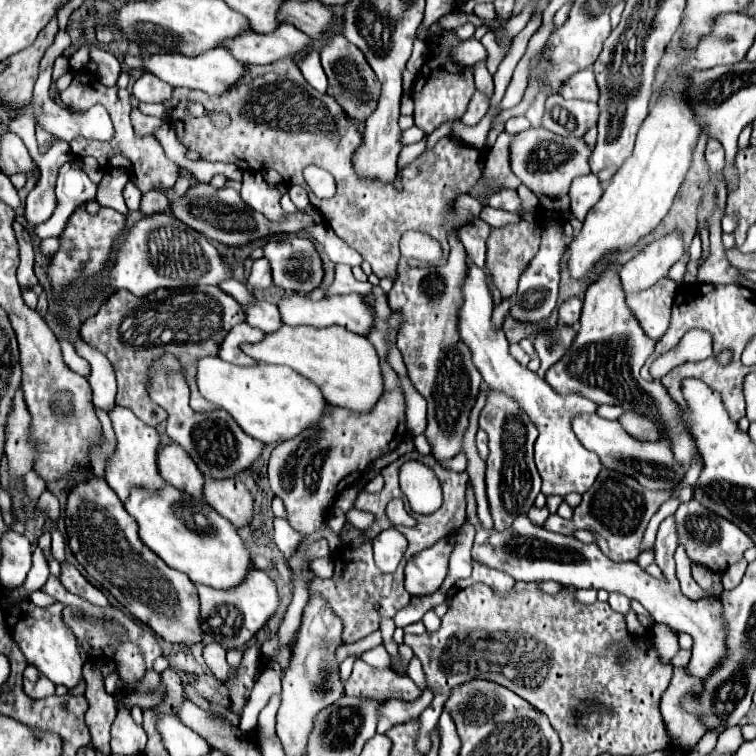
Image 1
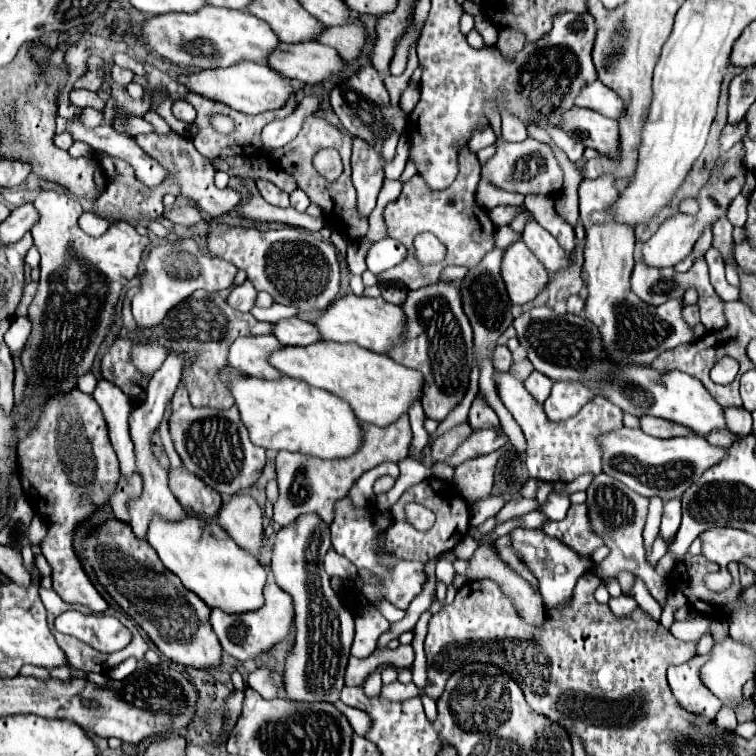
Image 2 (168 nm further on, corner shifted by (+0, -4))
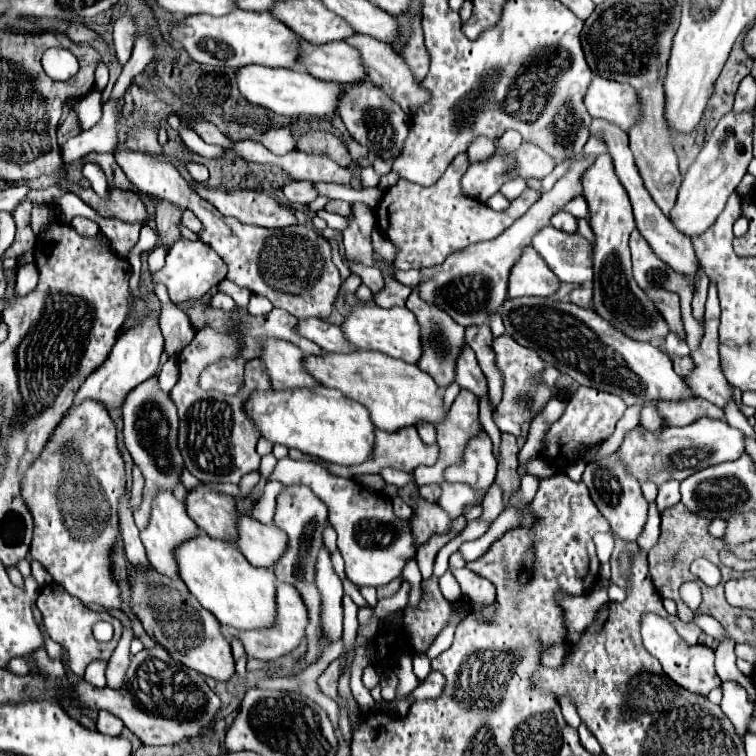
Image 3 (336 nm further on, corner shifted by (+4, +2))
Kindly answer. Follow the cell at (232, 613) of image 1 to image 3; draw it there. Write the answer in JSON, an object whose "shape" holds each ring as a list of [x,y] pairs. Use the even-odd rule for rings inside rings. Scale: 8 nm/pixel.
{"shape":[[[277,584],[275,604],[277,604],[277,610],[275,610],[277,614],[275,614],[275,624],[271,628],[237,630],[233,626],[221,626],[225,638],[237,638],[237,640],[241,640],[247,656],[249,658],[257,658],[257,660],[275,660],[275,658],[291,652],[293,648],[297,648],[297,644],[301,642],[301,638],[305,636],[303,630],[307,626],[307,610],[303,606],[303,600],[299,598],[299,592],[293,586]]]}

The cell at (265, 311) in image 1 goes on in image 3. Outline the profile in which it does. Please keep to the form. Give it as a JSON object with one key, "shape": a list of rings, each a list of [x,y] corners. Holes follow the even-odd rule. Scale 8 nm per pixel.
{"shape":[[[303,318],[297,322],[295,332],[317,346],[321,346],[325,352],[349,352],[353,346],[343,338],[343,332],[339,326],[329,324],[321,318]]]}

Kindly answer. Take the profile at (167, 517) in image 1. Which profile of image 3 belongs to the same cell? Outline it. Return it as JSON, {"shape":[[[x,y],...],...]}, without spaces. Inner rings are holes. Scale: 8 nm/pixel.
{"shape":[[[203,530],[197,536],[181,542],[175,548],[175,562],[179,578],[187,584],[189,592],[213,616],[227,626],[239,630],[255,630],[273,626],[275,622],[275,576],[269,568],[251,566],[233,542],[211,538]]]}

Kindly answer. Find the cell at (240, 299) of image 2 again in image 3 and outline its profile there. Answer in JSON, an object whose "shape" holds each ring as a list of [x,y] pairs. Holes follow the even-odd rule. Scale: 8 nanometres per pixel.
{"shape":[[[219,292],[219,294],[215,294],[215,296],[211,298],[211,306],[219,306],[221,310],[231,310],[231,308],[235,308],[237,304],[235,304],[235,300],[233,300],[229,294]]]}

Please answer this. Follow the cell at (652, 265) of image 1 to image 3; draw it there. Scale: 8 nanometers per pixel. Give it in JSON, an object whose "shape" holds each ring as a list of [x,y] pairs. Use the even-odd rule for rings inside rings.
{"shape":[[[753,110],[741,112],[741,114],[733,114],[733,112],[725,114],[723,120],[713,130],[711,138],[705,142],[695,164],[683,176],[683,184],[679,188],[677,202],[673,210],[669,212],[669,220],[687,238],[699,236],[715,224],[729,196],[735,192],[735,188],[743,180],[747,166],[753,158],[751,154],[751,114]]]}

